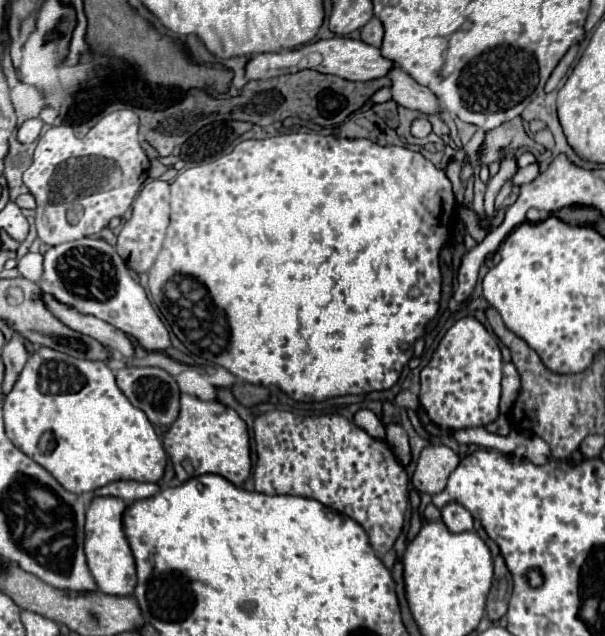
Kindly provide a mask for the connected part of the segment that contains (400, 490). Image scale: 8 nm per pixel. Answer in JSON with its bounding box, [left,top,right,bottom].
[254,409,408,555]

